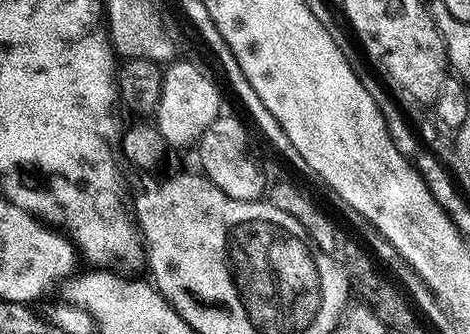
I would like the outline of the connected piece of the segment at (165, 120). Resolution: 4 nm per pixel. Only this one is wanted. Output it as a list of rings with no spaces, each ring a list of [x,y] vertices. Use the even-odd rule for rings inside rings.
[[[175,60],[164,69],[161,104],[157,111],[157,127],[168,147],[191,146],[198,143],[200,136],[221,116],[219,90],[215,82],[203,70],[191,62]]]

